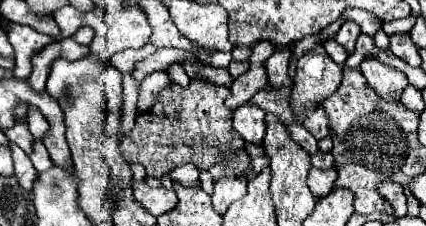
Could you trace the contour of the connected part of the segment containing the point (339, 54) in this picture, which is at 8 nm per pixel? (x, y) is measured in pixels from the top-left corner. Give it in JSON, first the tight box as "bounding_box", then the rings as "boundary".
{"bounding_box":[324,40,348,64],"boundary":[[[326,40],[326,42],[324,42],[324,48],[326,48],[326,52],[330,54],[330,58],[332,58],[336,64],[344,64],[344,62],[346,62],[346,58],[348,58],[346,48],[338,46],[338,42],[334,42],[334,40]]]}

